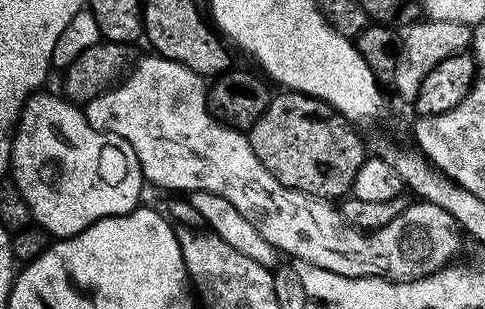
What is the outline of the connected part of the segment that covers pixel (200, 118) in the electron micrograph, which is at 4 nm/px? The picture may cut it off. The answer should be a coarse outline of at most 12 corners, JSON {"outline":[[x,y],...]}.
{"outline":[[163,56],[85,106],[148,185],[221,194],[276,253],[420,280],[459,252],[441,206],[360,232],[277,182]]}

